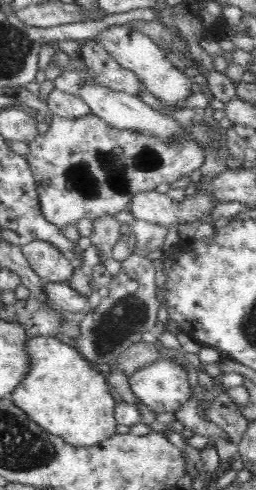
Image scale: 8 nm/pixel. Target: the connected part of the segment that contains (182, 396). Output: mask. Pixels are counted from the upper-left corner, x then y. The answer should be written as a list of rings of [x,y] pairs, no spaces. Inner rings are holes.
[[[175,359],[151,362],[135,370],[129,377],[130,387],[148,409],[161,412],[176,412],[192,396],[189,388],[188,372],[185,367],[177,364]]]

